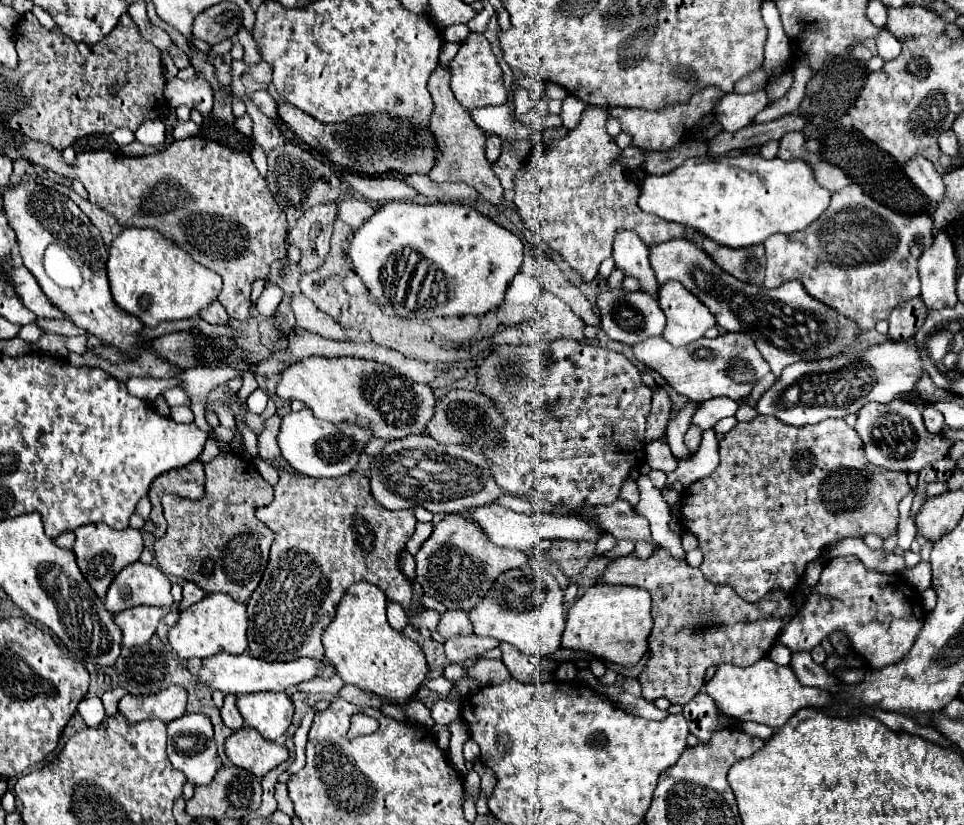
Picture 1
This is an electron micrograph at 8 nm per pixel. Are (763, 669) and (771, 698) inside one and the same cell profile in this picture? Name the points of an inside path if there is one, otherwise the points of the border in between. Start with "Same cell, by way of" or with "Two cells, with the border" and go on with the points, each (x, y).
Same cell, by way of (764, 684)

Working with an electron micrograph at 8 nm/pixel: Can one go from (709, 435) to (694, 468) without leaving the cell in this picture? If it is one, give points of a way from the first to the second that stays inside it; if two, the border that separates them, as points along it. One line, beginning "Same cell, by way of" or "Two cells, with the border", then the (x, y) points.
Same cell, by way of (708, 453)

